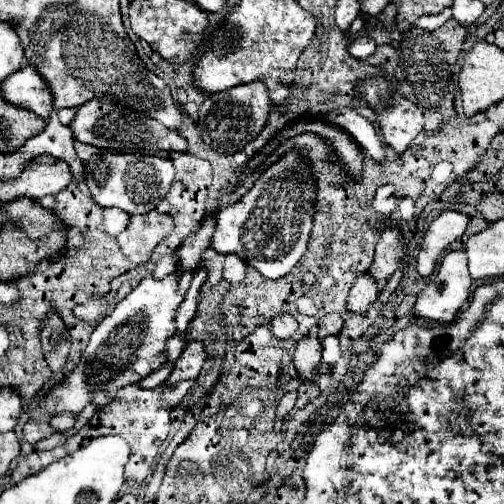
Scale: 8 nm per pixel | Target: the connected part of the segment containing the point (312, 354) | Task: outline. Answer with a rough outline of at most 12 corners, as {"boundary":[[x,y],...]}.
{"boundary":[[297,341],[293,363],[301,379],[315,375],[321,361],[321,341]]}

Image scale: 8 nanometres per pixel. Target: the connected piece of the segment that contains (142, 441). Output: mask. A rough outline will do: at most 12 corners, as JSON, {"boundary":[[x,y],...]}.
{"boundary":[[195,381],[119,389],[79,433],[117,433],[131,455],[125,485],[149,475],[169,413]]}

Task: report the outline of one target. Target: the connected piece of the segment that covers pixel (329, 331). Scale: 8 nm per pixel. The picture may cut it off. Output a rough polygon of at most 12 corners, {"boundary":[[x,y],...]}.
{"boundary":[[329,313],[319,321],[319,339],[337,335],[341,315]]}

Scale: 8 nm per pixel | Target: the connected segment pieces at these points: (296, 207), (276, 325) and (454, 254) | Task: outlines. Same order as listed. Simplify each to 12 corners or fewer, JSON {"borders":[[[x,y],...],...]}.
{"borders":[[[299,153],[217,213],[211,247],[279,279],[307,249],[315,181]],[[283,313],[271,319],[277,339],[289,339],[297,331],[293,315]],[[449,251],[415,315],[451,323],[469,297],[467,253]]]}

